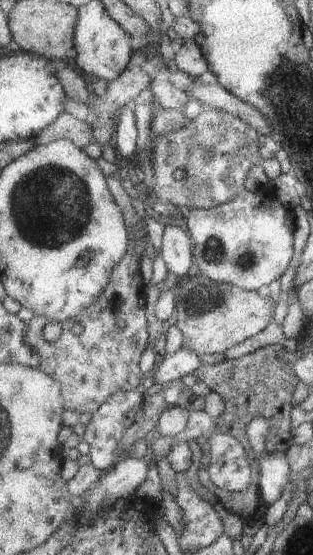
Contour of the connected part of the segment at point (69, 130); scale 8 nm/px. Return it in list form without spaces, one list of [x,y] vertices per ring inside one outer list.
[[[65,111],[60,114],[60,117],[35,139],[38,146],[52,143],[56,140],[70,140],[78,147],[84,149],[93,141],[93,129],[85,121],[74,117],[70,112]]]

